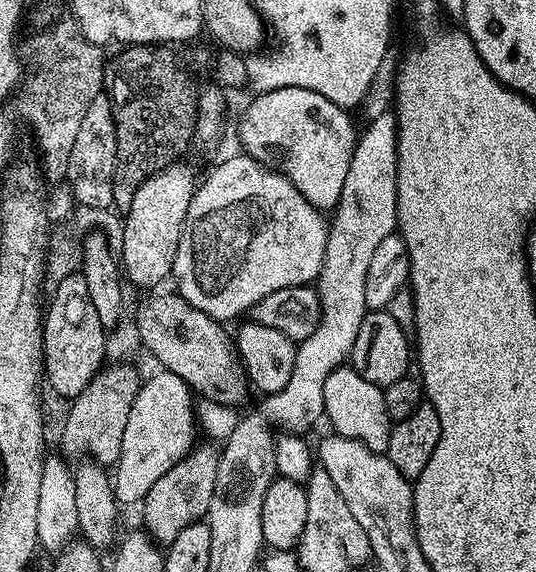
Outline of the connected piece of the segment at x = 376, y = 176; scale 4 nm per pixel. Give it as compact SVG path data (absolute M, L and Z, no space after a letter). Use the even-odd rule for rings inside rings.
M378 112L366 126L366 131L357 135L352 152L352 164L348 164L348 177L344 180L344 192L340 192L340 200L332 214L326 236L326 251L322 267L316 279L318 299L322 305L322 315L316 324L316 332L308 336L305 349L310 349L310 366L304 366L301 361L294 363L292 376L288 384L275 394L265 395L261 400L264 418L283 426L286 432L302 432L310 426L306 418L302 418L302 405L310 398L310 414L321 419L324 414L324 380L349 359L352 344L356 344L356 332L360 332L360 324L368 313L364 300L364 280L368 276L368 263L372 260L376 247L384 236L395 233L398 228L398 193L396 192L396 176L398 175L398 120L393 113ZM302 378L310 378L310 386Z

